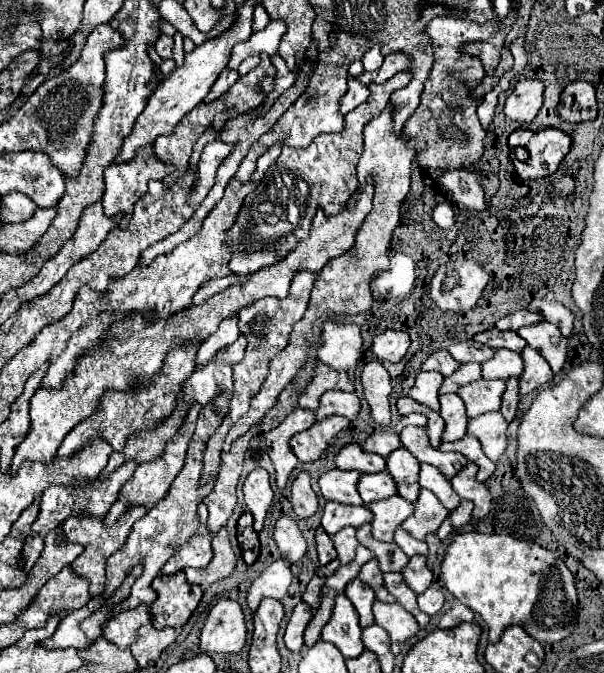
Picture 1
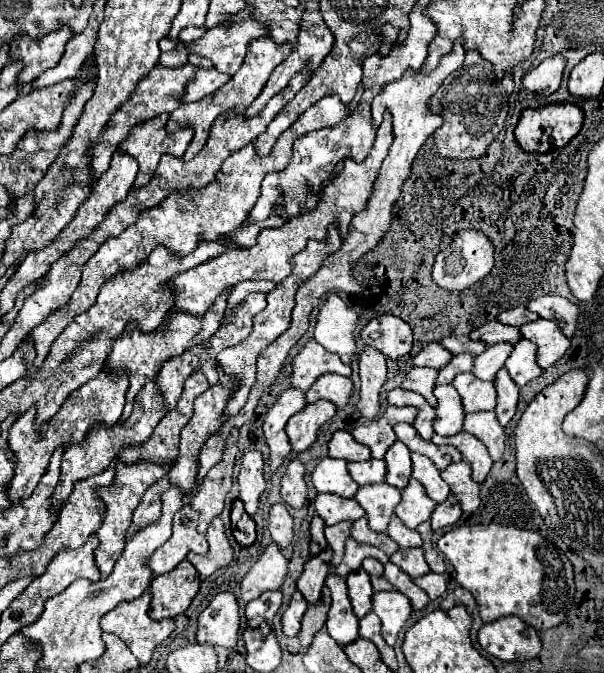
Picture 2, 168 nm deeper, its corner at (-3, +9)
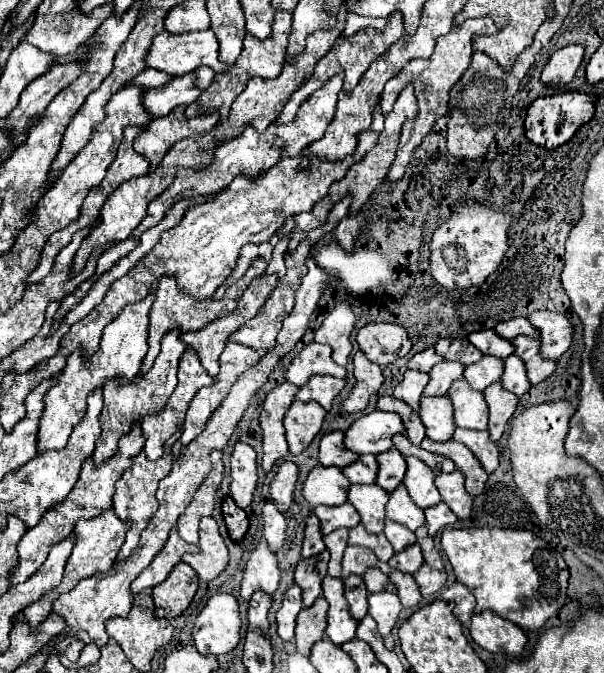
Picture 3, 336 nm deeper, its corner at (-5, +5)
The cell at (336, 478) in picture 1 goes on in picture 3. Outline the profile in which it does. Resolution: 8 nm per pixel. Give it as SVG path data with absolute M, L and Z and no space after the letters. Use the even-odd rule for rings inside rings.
M318 465L308 473L302 485L302 495L308 501L310 509L318 505L334 507L346 503L348 489L350 489L350 481L346 481L342 469Z

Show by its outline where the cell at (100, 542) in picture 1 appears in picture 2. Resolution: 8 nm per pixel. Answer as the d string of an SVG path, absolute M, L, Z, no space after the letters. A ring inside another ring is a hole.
M140 461L136 465L122 465L120 463L120 465L116 465L116 481L112 481L112 485L108 485L108 487L96 489L96 495L100 497L100 501L104 501L104 521L102 521L100 529L96 531L98 547L96 547L96 553L94 553L96 565L100 569L100 579L104 579L112 573L116 559L124 551L126 529L128 529L132 513L140 505L146 489L150 485L154 485L160 477L164 477L168 473L168 469L170 469L170 465L157 465L150 463L150 461Z

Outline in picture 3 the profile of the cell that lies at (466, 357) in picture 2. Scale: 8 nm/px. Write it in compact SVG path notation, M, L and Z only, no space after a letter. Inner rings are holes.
M442 361L442 363L434 365L430 369L430 373L428 373L430 381L428 381L426 389L424 389L424 395L428 395L428 397L446 395L452 381L462 379L462 371L464 371L464 367L458 361Z

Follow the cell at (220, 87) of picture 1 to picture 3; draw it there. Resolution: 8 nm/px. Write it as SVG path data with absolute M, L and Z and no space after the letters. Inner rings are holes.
M194 73L174 77L162 87L156 89L146 89L142 93L144 97L144 109L152 117L166 117L174 107L180 105L190 105L200 97L200 89L194 85Z

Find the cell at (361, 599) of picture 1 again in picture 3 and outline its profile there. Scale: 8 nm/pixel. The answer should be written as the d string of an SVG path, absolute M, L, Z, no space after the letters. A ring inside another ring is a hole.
M350 575L344 579L344 597L350 605L350 613L356 621L360 621L368 613L368 591L358 575Z

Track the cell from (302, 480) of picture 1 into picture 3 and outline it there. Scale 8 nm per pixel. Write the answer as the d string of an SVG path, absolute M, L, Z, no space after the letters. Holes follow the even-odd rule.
M284 461L270 483L270 499L284 513L292 505L292 493L298 479L298 467L292 461Z

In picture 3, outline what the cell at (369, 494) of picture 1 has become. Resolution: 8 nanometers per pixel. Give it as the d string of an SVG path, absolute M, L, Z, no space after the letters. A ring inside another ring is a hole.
M360 455L358 461L350 463L342 469L342 473L350 479L350 483L374 483L378 473L378 463L374 455Z

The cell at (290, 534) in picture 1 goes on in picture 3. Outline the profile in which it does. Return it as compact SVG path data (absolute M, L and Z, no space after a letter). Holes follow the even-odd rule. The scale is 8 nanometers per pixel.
M274 503L264 505L262 523L264 523L264 539L270 547L270 551L280 549L284 543L284 537L286 537L286 519Z

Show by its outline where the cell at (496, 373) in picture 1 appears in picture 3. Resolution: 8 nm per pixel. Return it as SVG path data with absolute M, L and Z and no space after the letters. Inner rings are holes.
M484 355L478 363L464 367L464 379L468 381L468 385L474 391L484 391L488 385L500 381L502 365L504 365L504 361L500 361L498 357Z

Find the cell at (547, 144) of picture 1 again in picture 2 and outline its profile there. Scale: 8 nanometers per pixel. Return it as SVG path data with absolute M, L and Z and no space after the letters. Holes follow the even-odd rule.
M552 103L540 109L526 109L520 115L520 121L516 125L516 141L518 145L528 151L528 153L548 153L554 149L562 149L572 137L578 135L578 131L582 129L582 119L584 113L580 107L572 105L572 103Z

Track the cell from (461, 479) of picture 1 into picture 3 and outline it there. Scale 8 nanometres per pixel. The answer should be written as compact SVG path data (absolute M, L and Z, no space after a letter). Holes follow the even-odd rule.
M458 471L440 473L436 477L436 487L442 495L442 501L456 513L458 519L470 517L472 511L472 497L464 489L464 477Z

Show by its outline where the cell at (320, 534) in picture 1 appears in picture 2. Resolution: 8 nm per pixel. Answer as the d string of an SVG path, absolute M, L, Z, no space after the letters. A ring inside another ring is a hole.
M316 515L310 525L310 551L312 551L312 555L320 555L328 547L326 537L324 537L324 527L326 527L324 521Z

